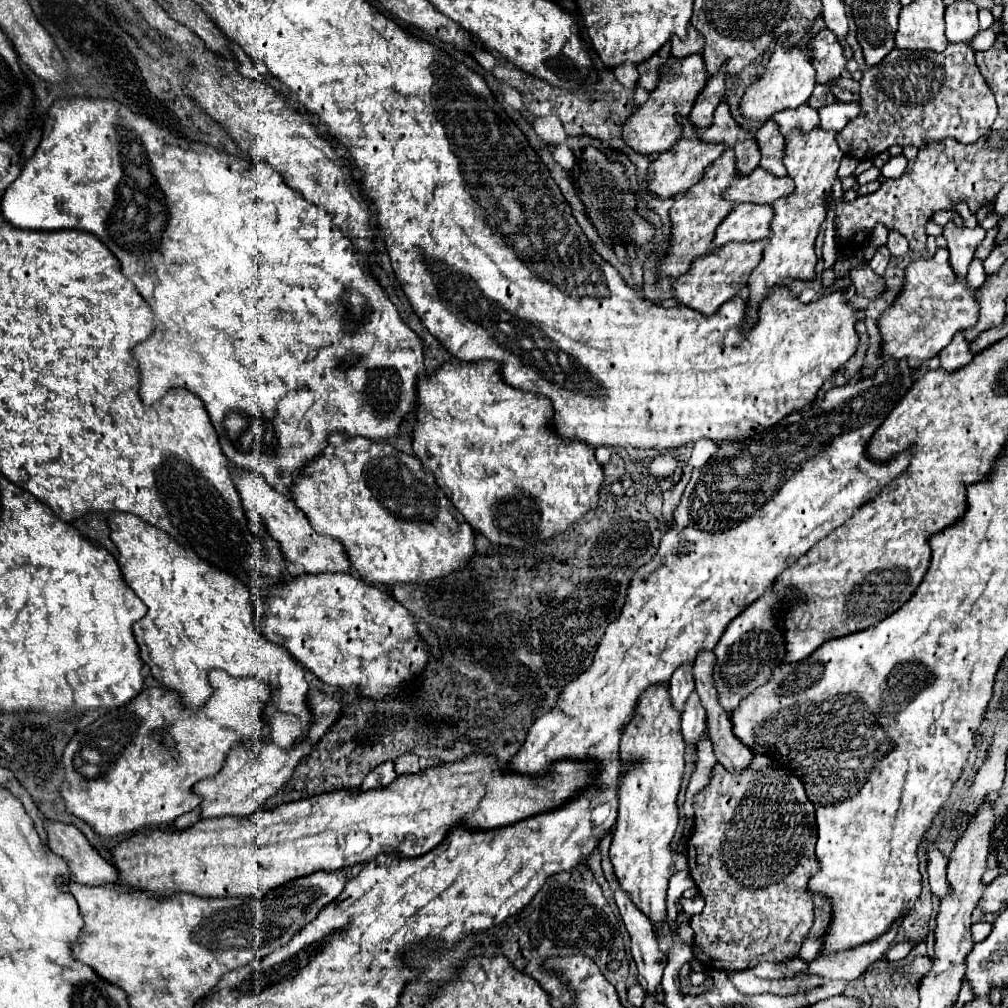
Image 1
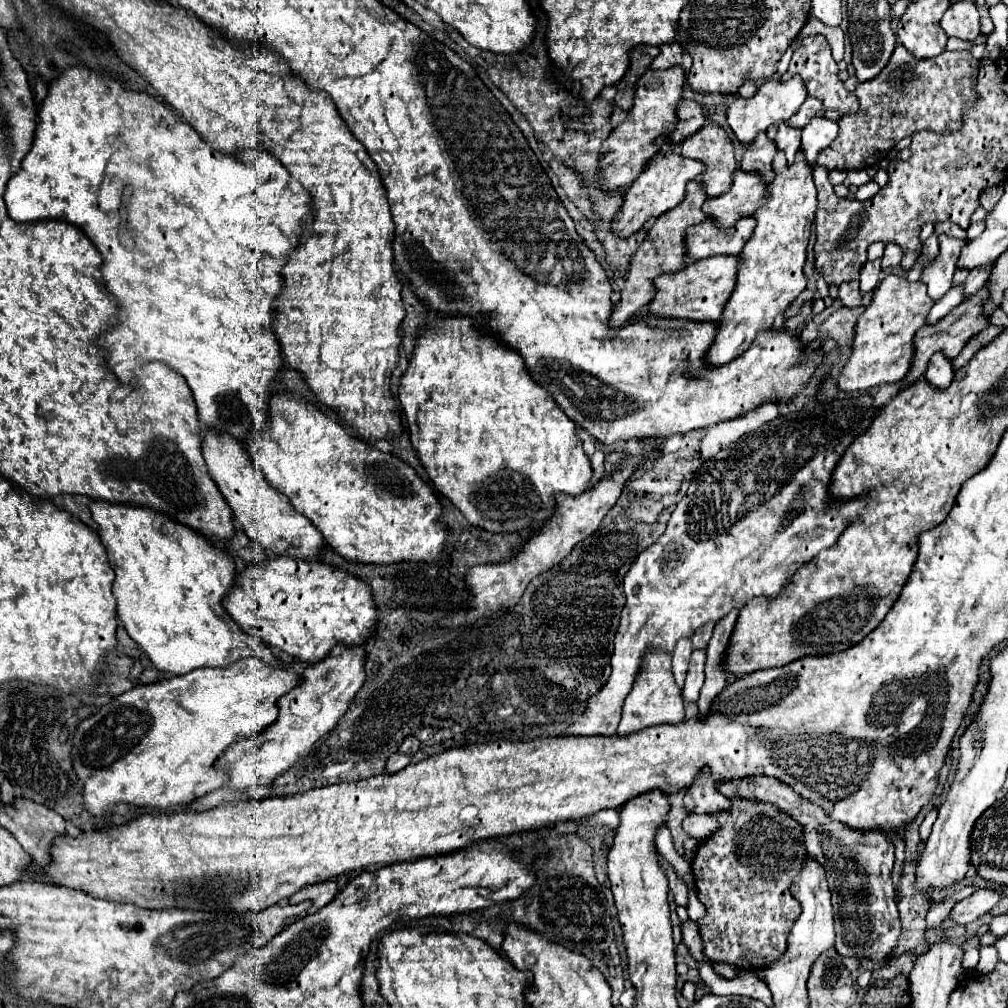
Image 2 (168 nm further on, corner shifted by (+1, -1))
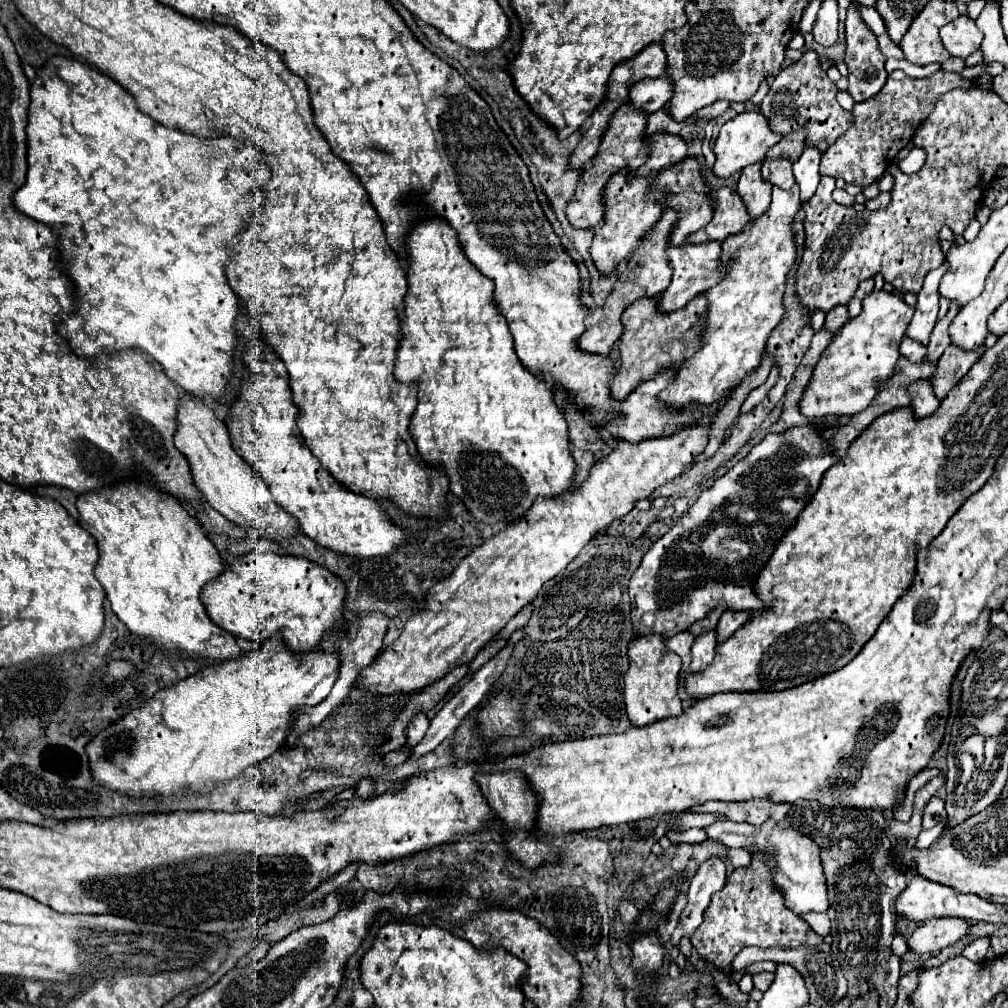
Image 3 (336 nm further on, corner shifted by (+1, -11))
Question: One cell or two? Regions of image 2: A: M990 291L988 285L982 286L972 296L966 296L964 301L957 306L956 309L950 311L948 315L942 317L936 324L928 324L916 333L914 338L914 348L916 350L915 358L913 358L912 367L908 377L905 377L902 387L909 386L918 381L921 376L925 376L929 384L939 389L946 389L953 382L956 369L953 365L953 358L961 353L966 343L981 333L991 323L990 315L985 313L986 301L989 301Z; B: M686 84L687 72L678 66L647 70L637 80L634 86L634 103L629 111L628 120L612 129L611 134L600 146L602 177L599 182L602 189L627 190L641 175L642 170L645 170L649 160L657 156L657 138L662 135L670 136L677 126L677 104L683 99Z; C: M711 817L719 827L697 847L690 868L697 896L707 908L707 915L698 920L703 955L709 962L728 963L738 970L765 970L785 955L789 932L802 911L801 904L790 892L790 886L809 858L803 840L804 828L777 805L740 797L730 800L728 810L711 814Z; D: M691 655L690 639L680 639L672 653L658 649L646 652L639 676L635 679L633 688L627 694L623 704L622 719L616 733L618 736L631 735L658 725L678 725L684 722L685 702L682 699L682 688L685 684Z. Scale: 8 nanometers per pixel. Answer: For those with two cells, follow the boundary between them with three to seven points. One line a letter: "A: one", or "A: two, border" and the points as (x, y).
A: two, border (952, 359), (942, 351), (935, 352), (928, 360), (924, 374)
B: one
C: one
D: two, border (671, 653), (671, 672), (674, 682), (681, 688)

